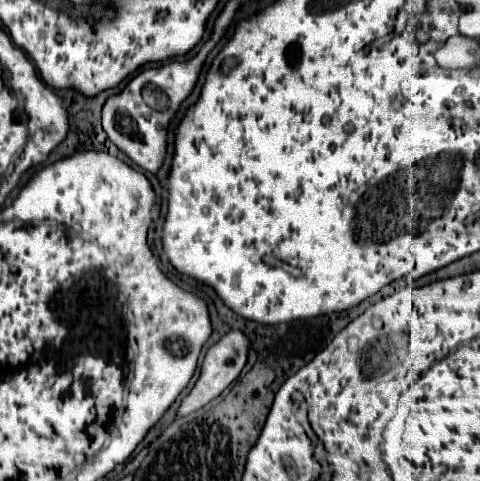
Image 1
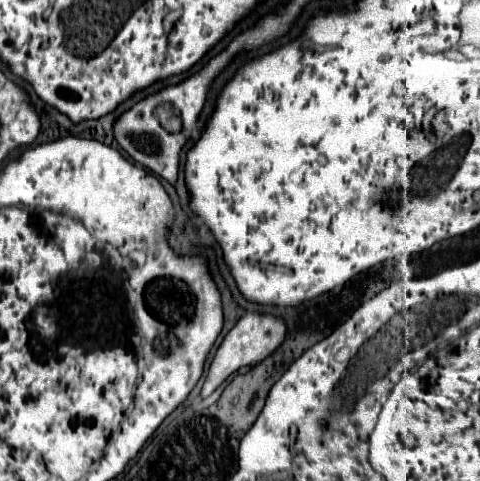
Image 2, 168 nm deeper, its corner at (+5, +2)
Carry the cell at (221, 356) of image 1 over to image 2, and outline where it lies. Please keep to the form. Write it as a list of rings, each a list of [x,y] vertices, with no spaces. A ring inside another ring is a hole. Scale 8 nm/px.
[[[245,314],[231,330],[229,334],[223,338],[221,346],[217,348],[211,364],[209,364],[209,372],[205,376],[205,384],[201,388],[201,398],[207,398],[209,394],[213,394],[233,372],[237,372],[243,366],[249,366],[253,362],[261,362],[265,356],[269,356],[285,338],[285,326],[283,320],[273,318],[273,316],[265,316],[265,314]]]

